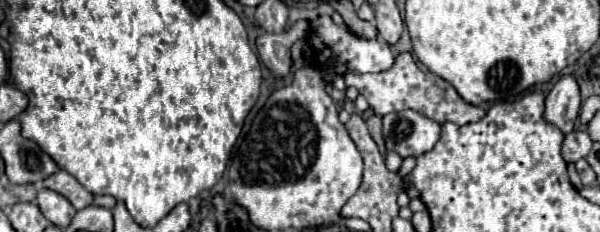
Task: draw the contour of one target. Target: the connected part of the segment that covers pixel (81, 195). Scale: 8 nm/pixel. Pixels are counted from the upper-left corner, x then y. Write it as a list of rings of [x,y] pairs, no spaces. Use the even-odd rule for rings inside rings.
[[[60,169],[52,177],[42,181],[42,187],[52,189],[60,195],[64,195],[76,209],[84,209],[92,203],[92,193],[88,193],[68,171]]]

